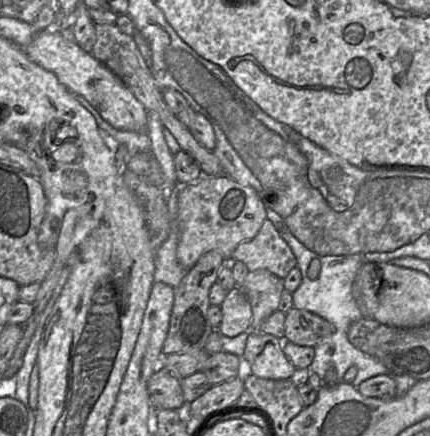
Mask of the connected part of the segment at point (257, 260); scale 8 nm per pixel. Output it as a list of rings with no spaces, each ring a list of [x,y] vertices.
[[[265,219],[253,239],[236,247],[231,259],[226,260],[226,264],[235,261],[243,262],[249,271],[265,269],[281,279],[285,279],[297,266],[292,249],[268,219]]]

